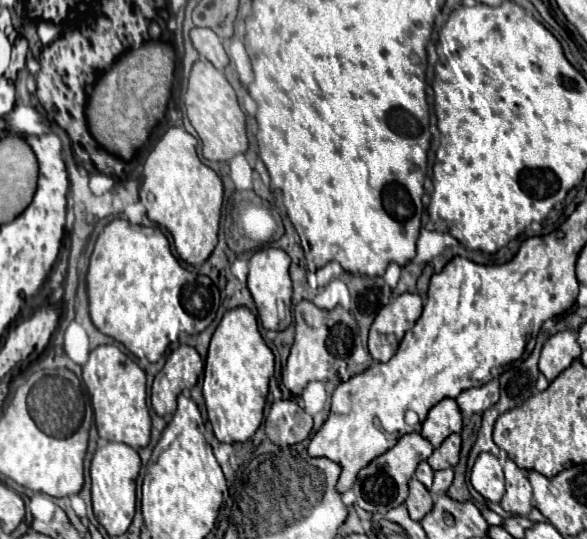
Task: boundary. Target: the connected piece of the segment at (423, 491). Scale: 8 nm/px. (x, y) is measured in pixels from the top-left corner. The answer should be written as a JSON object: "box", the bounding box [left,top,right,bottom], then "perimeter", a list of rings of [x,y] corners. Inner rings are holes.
{"box":[406,478,432,520],"perimeter":[[[416,478],[410,480],[410,496],[406,500],[406,506],[412,520],[422,520],[432,510],[432,496],[428,488],[424,488],[424,484],[420,484]]]}

